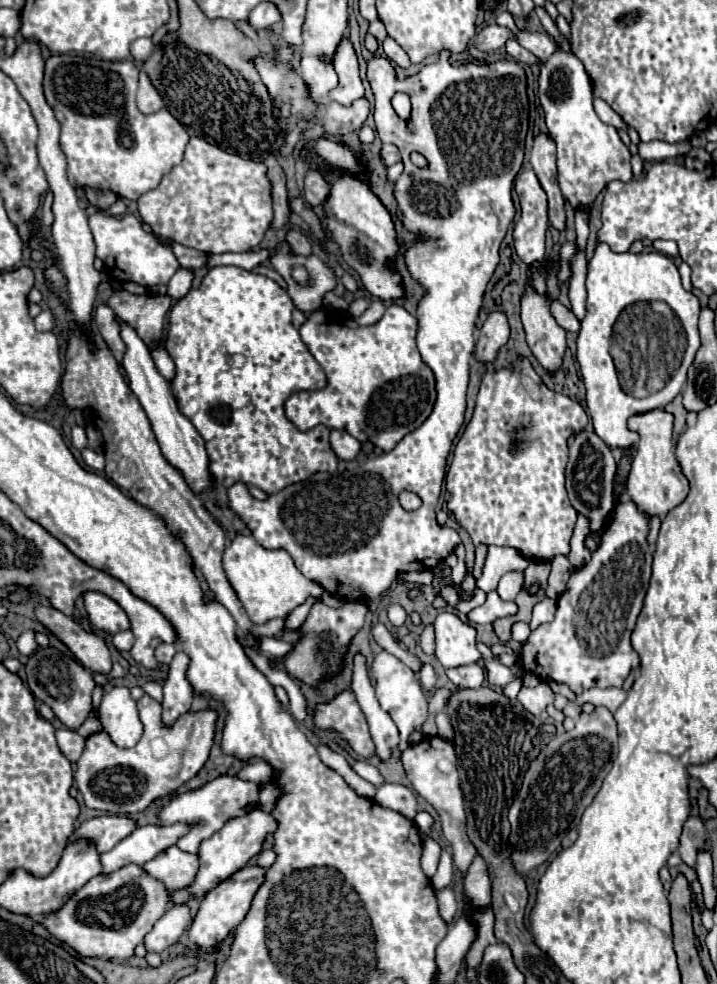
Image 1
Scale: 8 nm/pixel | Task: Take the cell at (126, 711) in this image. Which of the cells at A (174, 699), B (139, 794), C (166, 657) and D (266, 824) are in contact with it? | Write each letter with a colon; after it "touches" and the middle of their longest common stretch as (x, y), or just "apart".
A: apart
B: touches (139, 738)
C: apart
D: apart

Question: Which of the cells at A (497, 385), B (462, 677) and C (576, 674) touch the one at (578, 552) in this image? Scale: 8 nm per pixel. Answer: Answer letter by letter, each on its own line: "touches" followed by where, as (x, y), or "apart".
A: touches (571, 535)
B: apart
C: touches (586, 563)

